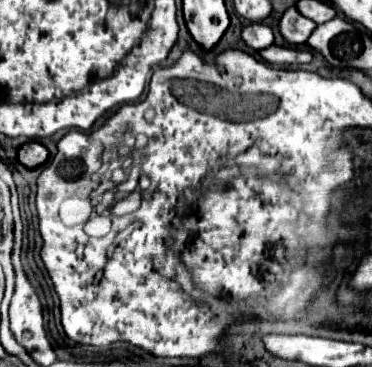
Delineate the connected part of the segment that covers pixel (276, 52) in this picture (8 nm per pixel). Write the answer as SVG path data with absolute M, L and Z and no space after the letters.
M268 46L266 50L260 50L260 56L274 64L274 66L288 66L288 64L308 64L312 62L312 52L310 50L300 50L300 48L288 48L288 46Z

